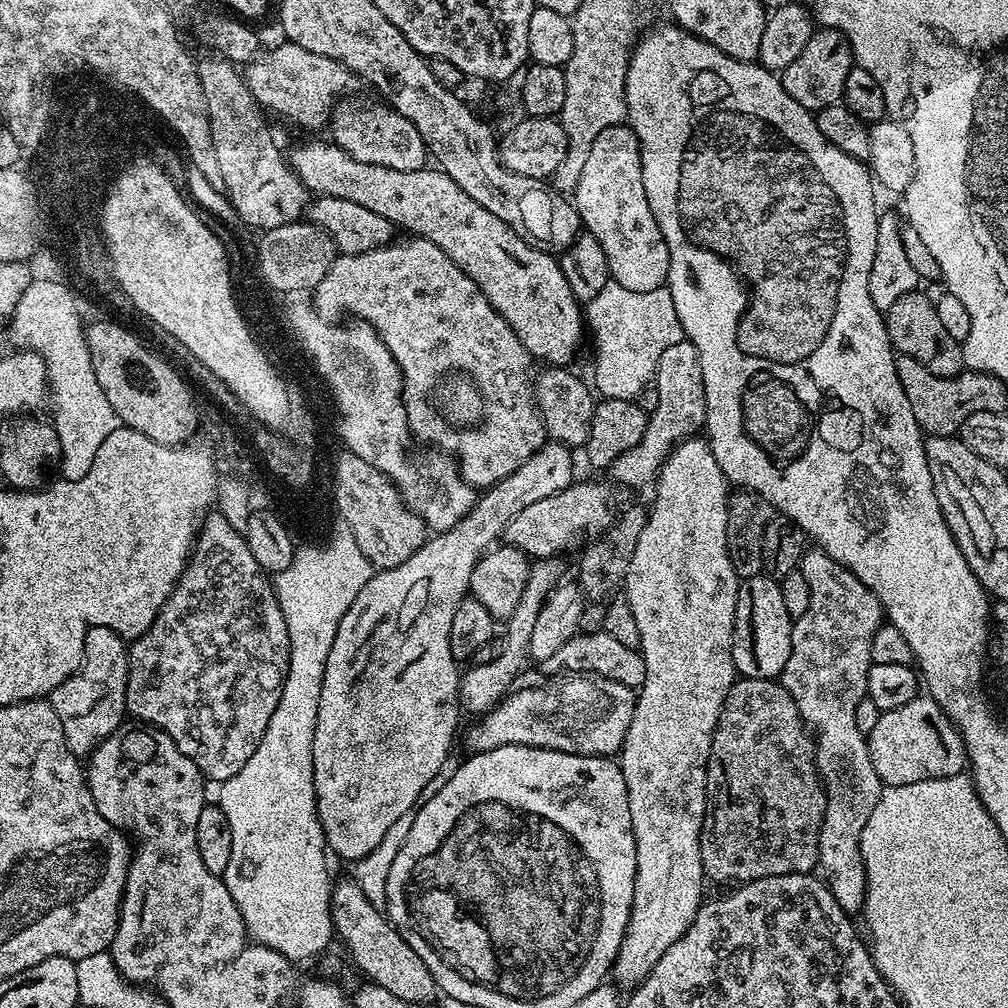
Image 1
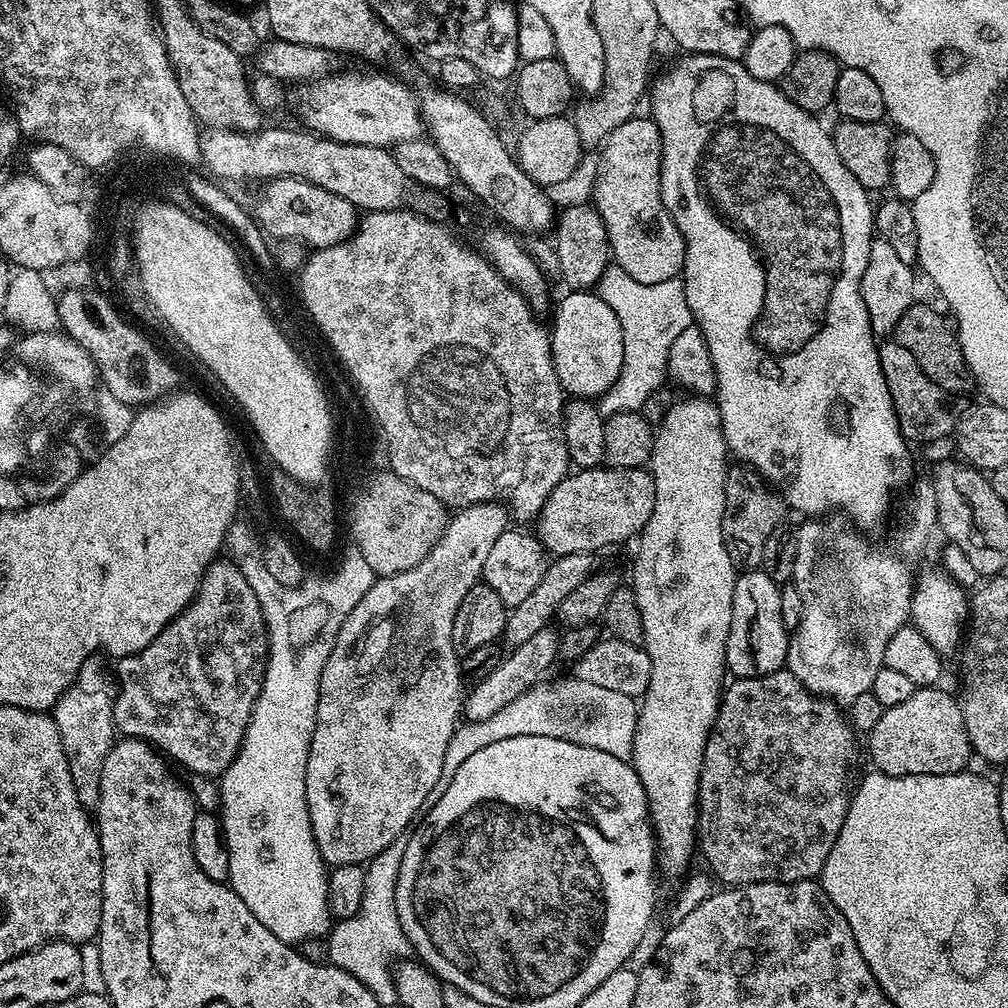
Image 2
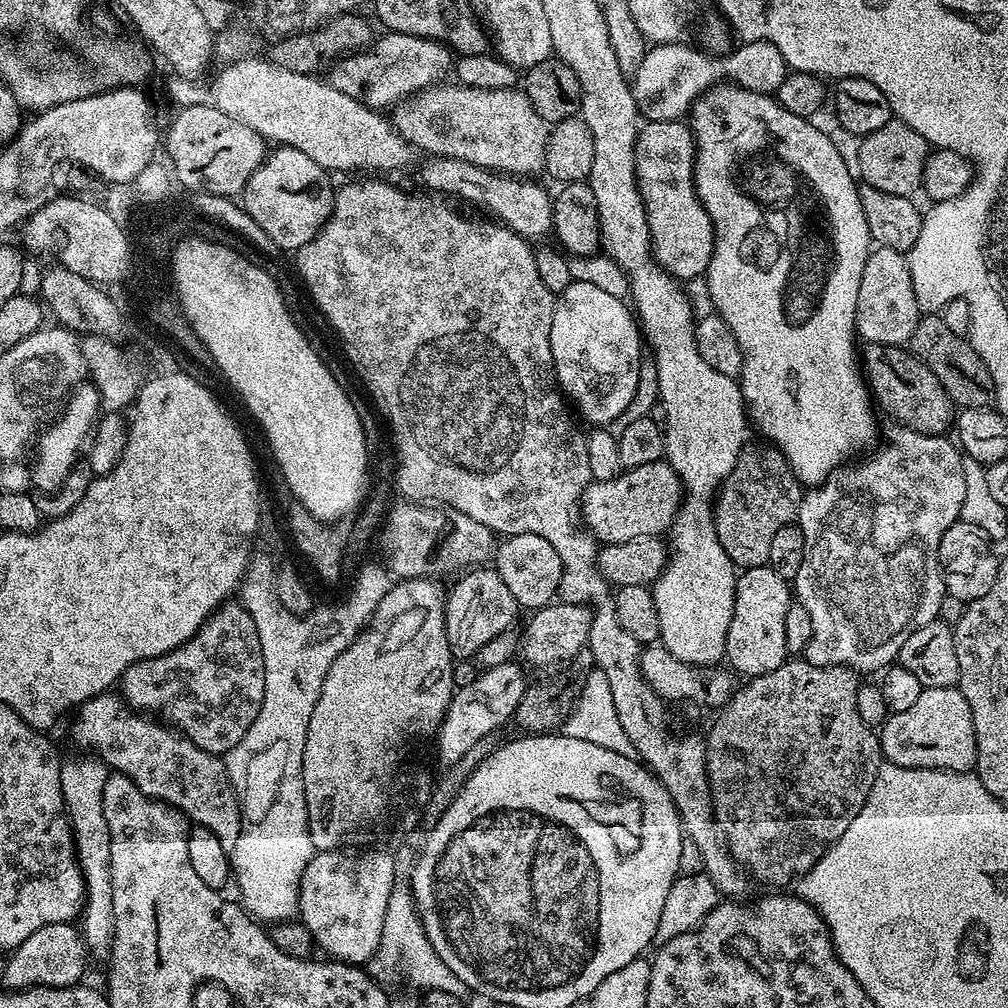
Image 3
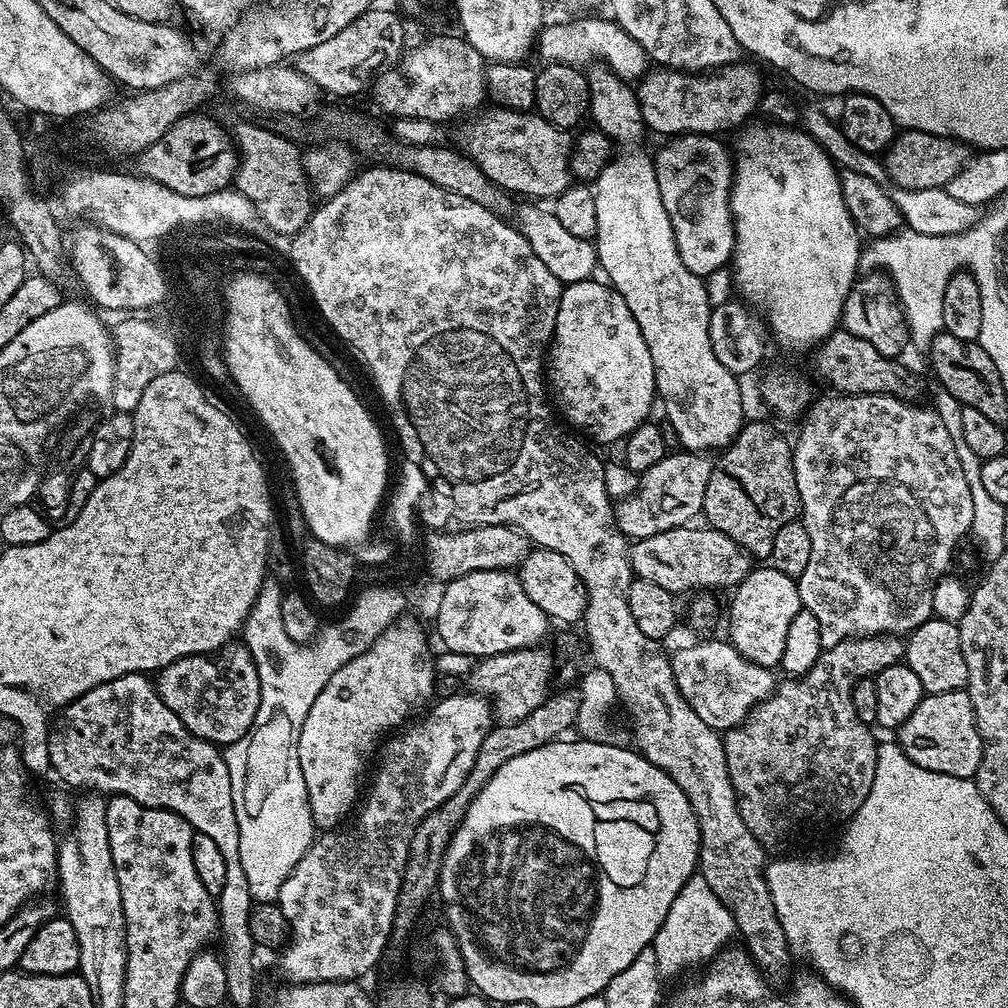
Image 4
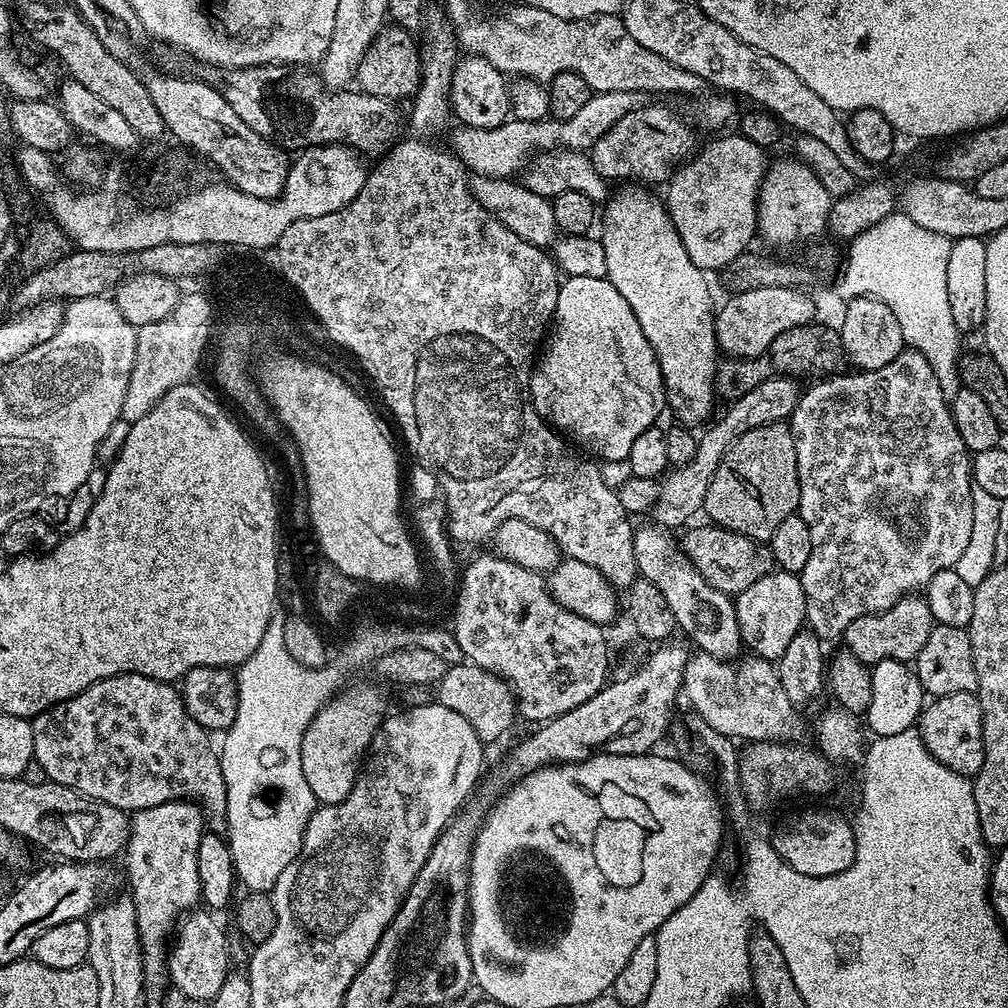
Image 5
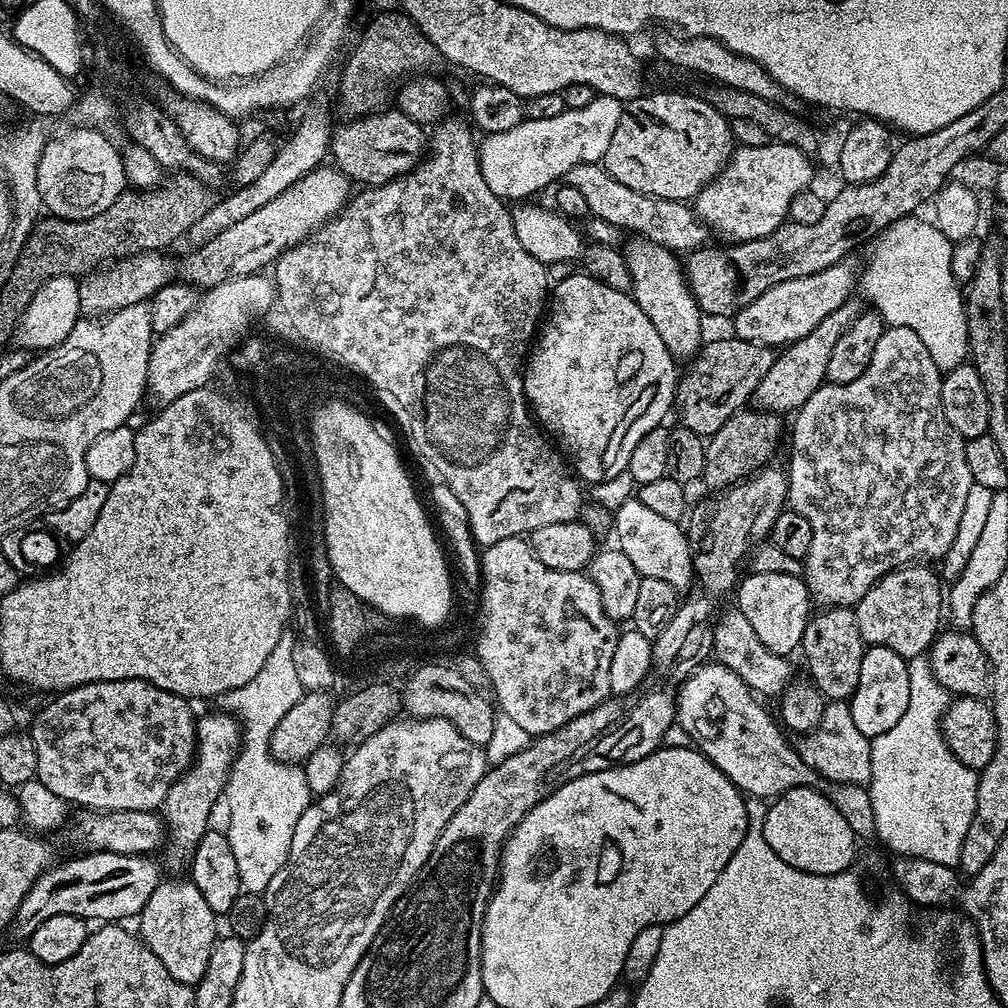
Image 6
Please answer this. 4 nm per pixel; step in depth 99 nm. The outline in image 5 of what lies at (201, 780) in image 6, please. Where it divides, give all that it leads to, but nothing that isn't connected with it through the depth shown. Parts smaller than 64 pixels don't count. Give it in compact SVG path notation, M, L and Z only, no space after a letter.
M171 800L162 806L143 808L141 812L131 813L130 819L131 832L122 859L128 867L130 895L144 954L144 987L149 997L160 998L170 984L166 959L170 937L181 917L201 903L198 842L204 837L206 821L199 806L186 800Z

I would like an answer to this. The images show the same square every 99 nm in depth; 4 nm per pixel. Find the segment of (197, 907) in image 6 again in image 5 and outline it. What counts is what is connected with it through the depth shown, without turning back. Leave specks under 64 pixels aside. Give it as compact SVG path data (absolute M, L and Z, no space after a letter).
M193 911L179 925L175 933L174 943L167 957L168 979L171 987L175 991L186 994L186 998L198 998L210 1002L218 994L218 990L222 990L222 982L226 982L230 971L228 936L220 929L220 924L212 917L215 915L211 911L200 911Z

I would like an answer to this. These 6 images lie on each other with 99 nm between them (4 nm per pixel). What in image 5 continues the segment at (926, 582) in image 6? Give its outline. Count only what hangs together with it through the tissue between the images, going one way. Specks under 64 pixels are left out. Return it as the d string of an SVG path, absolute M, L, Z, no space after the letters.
M909 594L886 610L868 612L862 618L854 618L854 622L846 626L842 643L847 651L854 654L854 658L869 666L883 660L912 662L926 644L926 638L930 636L933 626L930 606L927 605L925 597L920 594Z

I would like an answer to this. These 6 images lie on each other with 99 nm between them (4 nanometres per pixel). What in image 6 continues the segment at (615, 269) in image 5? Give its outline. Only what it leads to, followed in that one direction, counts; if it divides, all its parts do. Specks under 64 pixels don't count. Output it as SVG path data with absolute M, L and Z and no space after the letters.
M643 238L629 240L632 241L629 242L628 248L623 249L623 254L632 279L630 289L632 299L642 310L642 314L650 318L654 330L662 334L666 350L670 350L670 354L676 357L677 361L684 362L684 359L687 361L695 357L702 347L702 339L700 340L702 313L688 285L681 257L666 246L658 246Z

